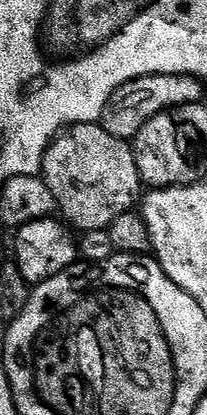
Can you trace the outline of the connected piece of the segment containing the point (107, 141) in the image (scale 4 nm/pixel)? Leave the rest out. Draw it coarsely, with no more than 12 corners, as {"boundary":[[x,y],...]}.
{"boundary":[[74,124],[39,175],[64,223],[109,229],[143,192],[132,143]]}

